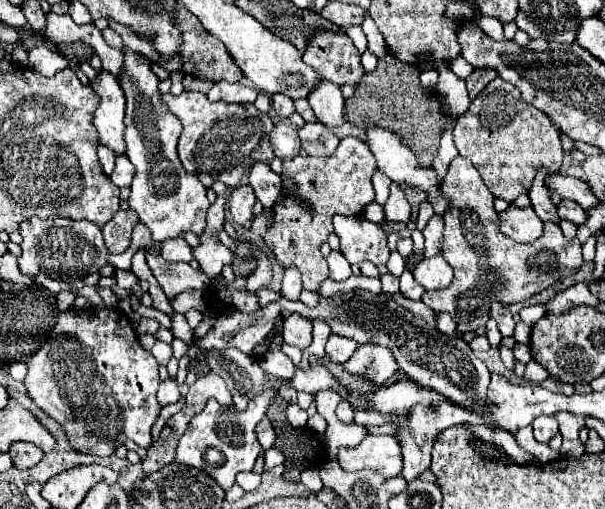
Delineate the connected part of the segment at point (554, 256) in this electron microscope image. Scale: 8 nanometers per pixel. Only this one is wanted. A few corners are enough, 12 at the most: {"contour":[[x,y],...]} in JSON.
{"contour":[[469,160],[449,164],[441,254],[455,278],[421,302],[469,324],[581,268],[547,222],[519,244]]}

